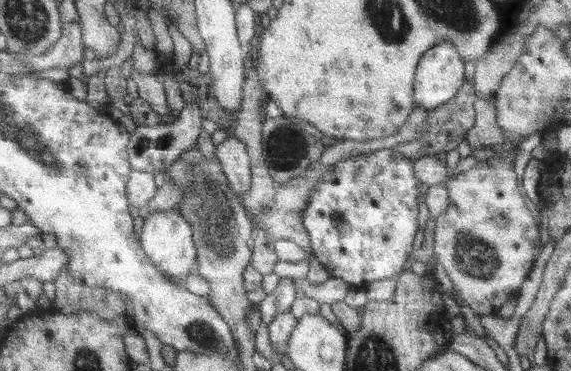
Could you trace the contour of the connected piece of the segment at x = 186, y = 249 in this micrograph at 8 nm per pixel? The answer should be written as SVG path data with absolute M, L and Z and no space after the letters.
M178 209L153 213L144 221L140 236L143 248L147 256L151 258L151 262L177 284L181 284L183 276L193 270L193 264L199 263L198 245L195 244L193 225Z

